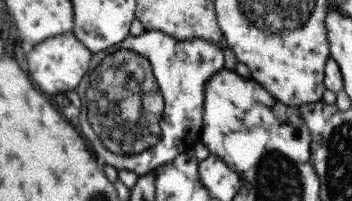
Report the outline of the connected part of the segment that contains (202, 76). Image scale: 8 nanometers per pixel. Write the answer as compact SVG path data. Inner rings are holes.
M157 30L143 31L139 35L129 35L121 44L105 48L105 50L92 53L89 60L89 70L81 78L81 82L74 89L81 100L81 110L79 110L79 132L87 138L87 144L91 150L109 166L115 166L117 170L129 170L136 176L144 175L151 169L161 166L173 160L178 154L192 150L200 142L200 131L202 126L204 88L207 80L223 69L224 58L222 55L222 44L211 44L207 40L199 38L191 40L177 40L172 36L167 36L164 32ZM115 50L131 51L139 56L145 57L149 61L152 76L156 81L158 90L163 100L163 111L159 121L160 138L153 147L147 148L139 154L131 156L115 156L109 150L103 148L103 144L97 140L97 136L91 132L87 120L85 120L85 91L89 86L89 74L95 70L99 60Z

